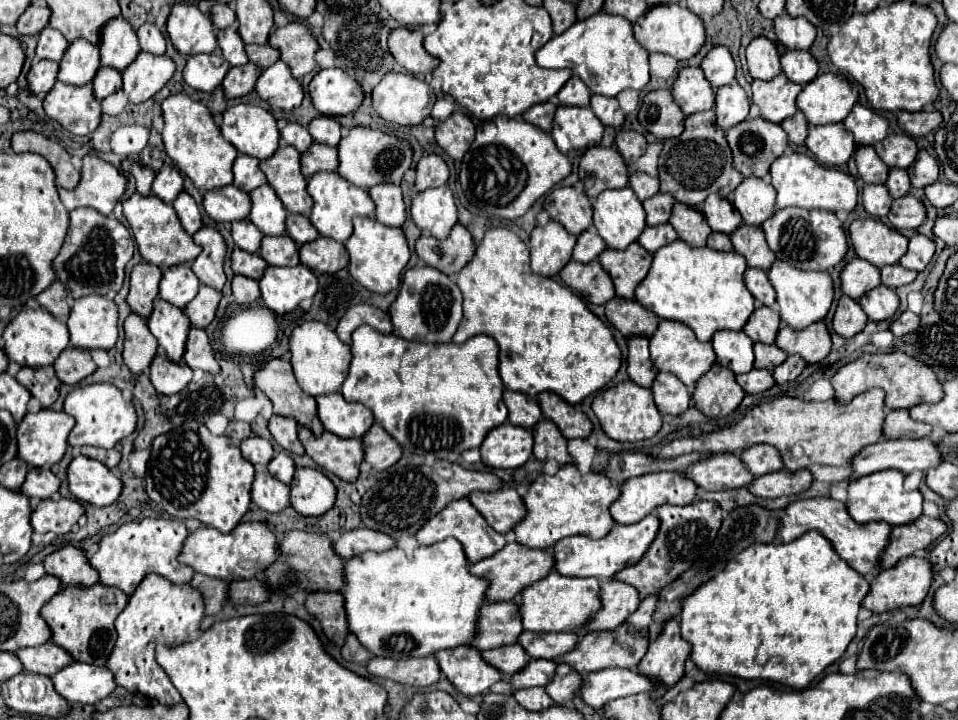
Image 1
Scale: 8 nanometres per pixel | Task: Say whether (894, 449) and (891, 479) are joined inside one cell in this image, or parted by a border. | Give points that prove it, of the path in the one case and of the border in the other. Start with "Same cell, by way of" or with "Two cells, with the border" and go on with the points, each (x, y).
Two cells, with the border (851, 479), (861, 478), (862, 476), (873, 474), (874, 472), (881, 472), (882, 470), (889, 469), (901, 470), (906, 475)

